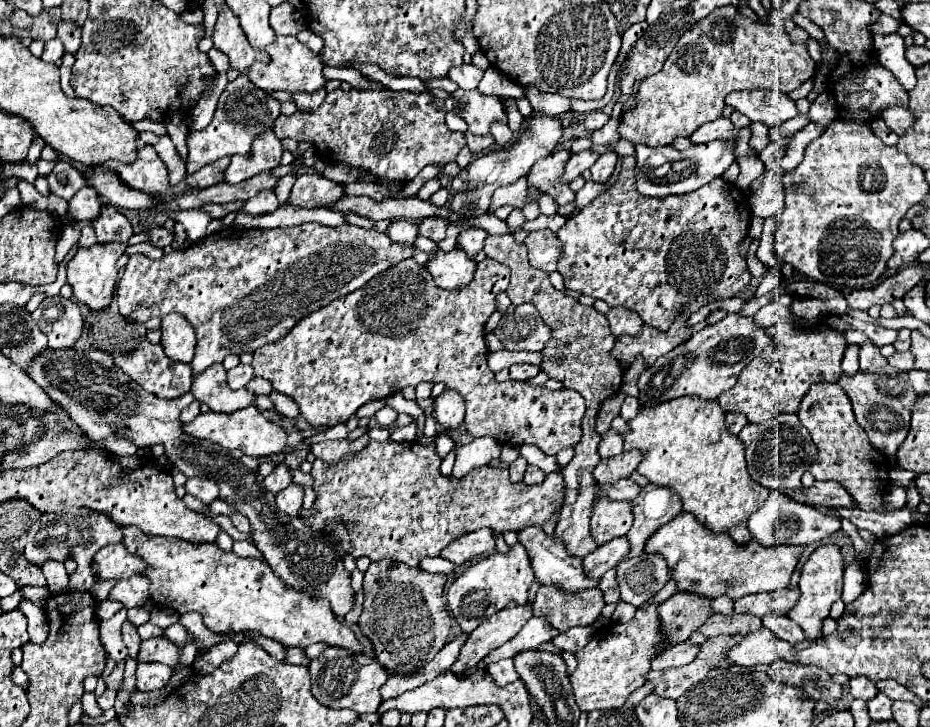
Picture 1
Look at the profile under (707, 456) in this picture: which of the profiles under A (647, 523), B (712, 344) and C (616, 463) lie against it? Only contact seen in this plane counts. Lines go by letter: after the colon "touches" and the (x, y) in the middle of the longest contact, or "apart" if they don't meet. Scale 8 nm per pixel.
A: touches (671, 491)
B: touches (677, 398)
C: touches (639, 451)

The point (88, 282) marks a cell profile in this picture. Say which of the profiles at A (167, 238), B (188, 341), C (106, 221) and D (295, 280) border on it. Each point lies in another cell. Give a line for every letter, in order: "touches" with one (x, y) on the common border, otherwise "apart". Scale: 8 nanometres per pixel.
A: touches (148, 235)
B: apart
C: touches (115, 242)
D: touches (116, 285)

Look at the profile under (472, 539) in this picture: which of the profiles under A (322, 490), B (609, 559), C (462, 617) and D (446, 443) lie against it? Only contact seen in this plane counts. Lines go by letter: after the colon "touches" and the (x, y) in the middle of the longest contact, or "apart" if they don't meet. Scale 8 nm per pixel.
A: touches (466, 535)
B: apart
C: touches (483, 557)
D: apart

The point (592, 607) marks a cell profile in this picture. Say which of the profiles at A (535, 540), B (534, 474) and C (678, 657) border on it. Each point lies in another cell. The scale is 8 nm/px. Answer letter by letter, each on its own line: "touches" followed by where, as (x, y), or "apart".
A: touches (568, 590)
B: apart
C: apart

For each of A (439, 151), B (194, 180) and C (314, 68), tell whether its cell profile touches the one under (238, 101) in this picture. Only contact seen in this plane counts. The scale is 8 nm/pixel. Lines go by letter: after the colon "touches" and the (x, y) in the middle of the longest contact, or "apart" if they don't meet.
A: touches (274, 121)
B: touches (208, 163)
C: touches (255, 84)

